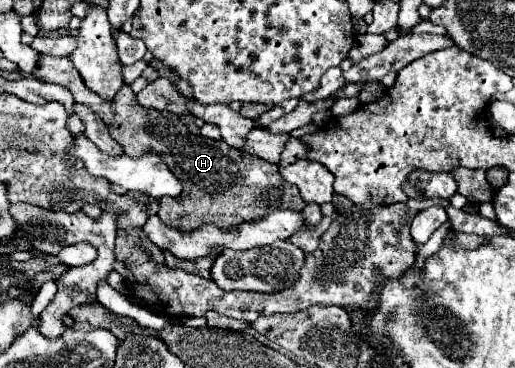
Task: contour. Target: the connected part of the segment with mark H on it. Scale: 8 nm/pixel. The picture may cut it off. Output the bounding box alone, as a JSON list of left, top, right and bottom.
[110,85,304,231]

